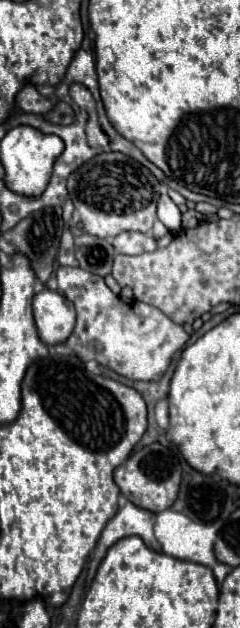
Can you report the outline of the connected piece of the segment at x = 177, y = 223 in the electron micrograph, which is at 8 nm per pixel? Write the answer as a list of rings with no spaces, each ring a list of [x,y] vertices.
[[[162,194],[158,200],[158,220],[170,230],[170,232],[178,232],[182,229],[182,214],[178,210],[178,206],[170,200],[168,194]]]

